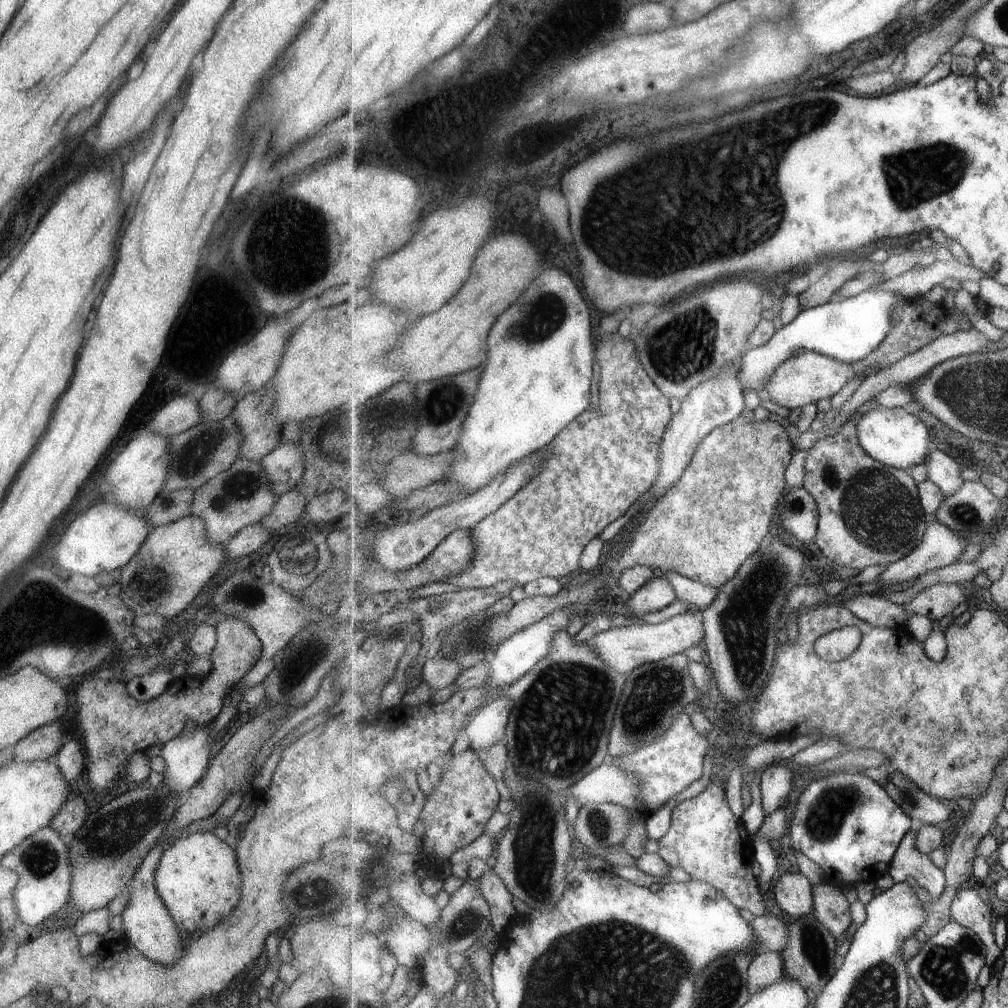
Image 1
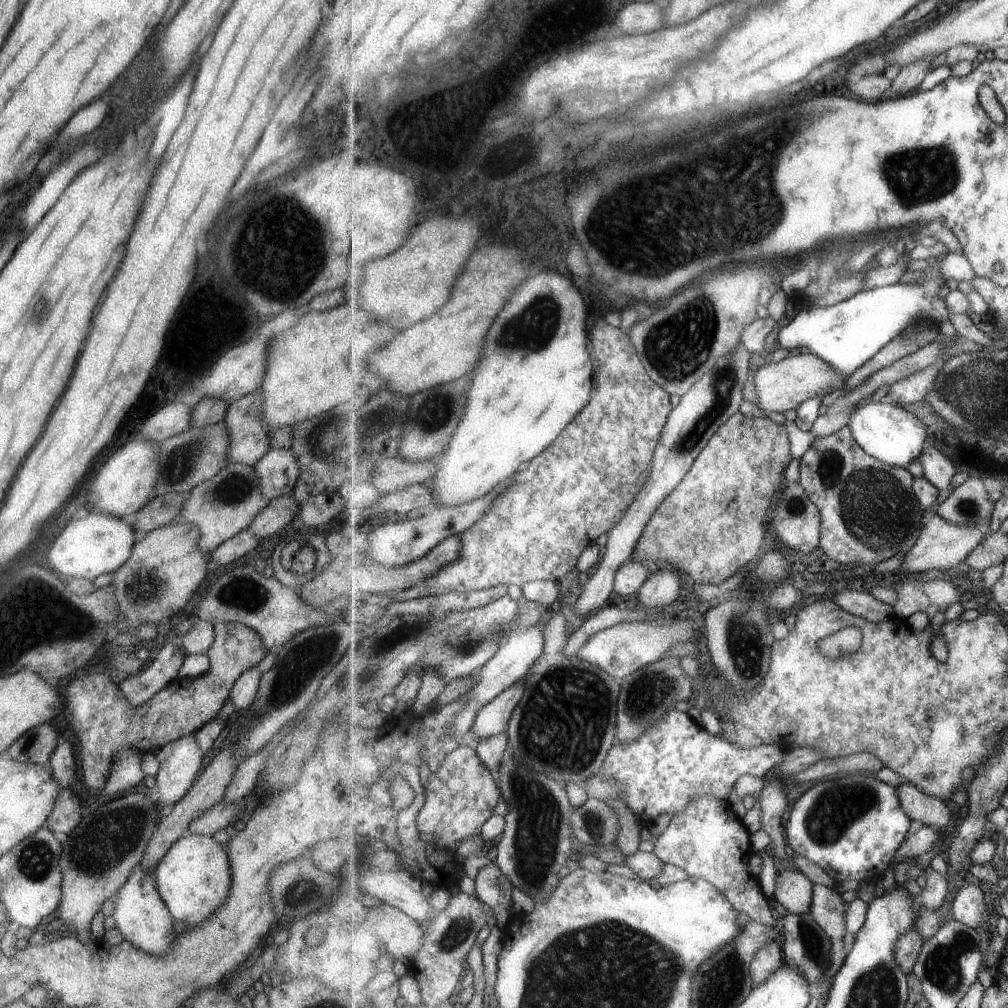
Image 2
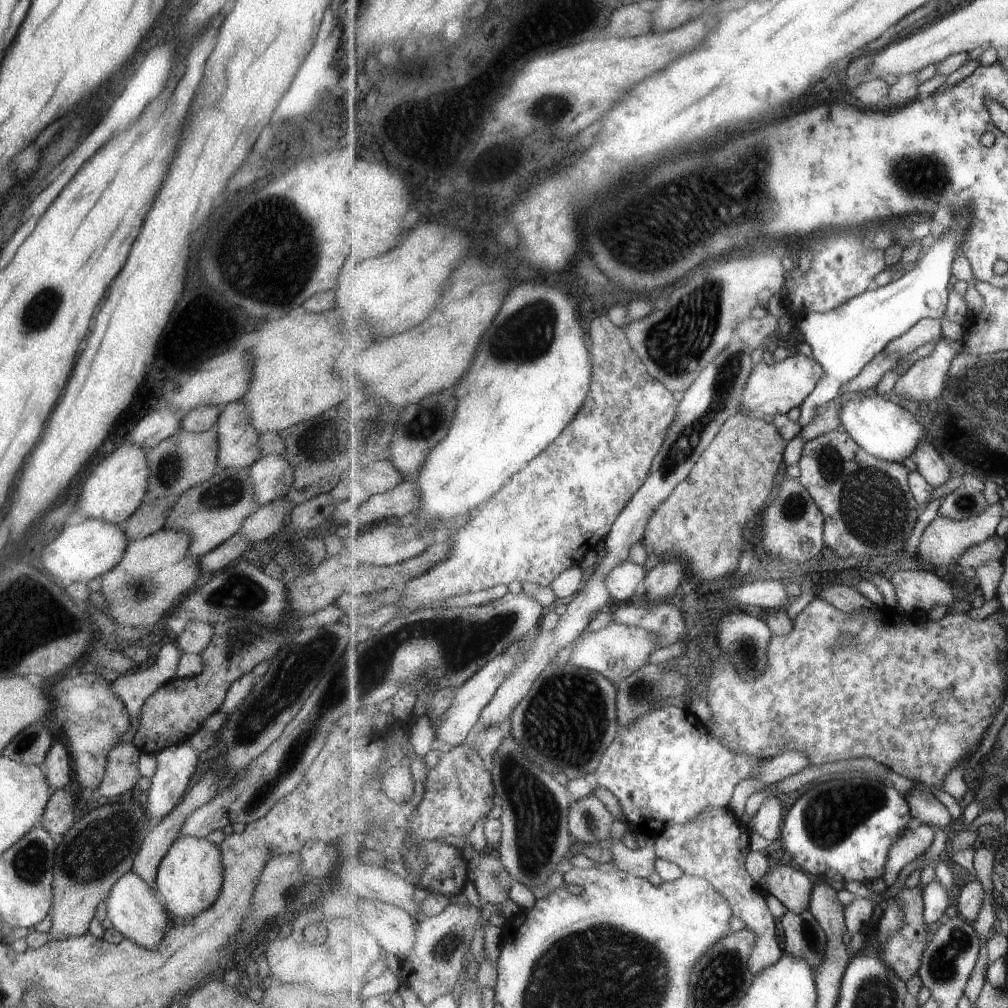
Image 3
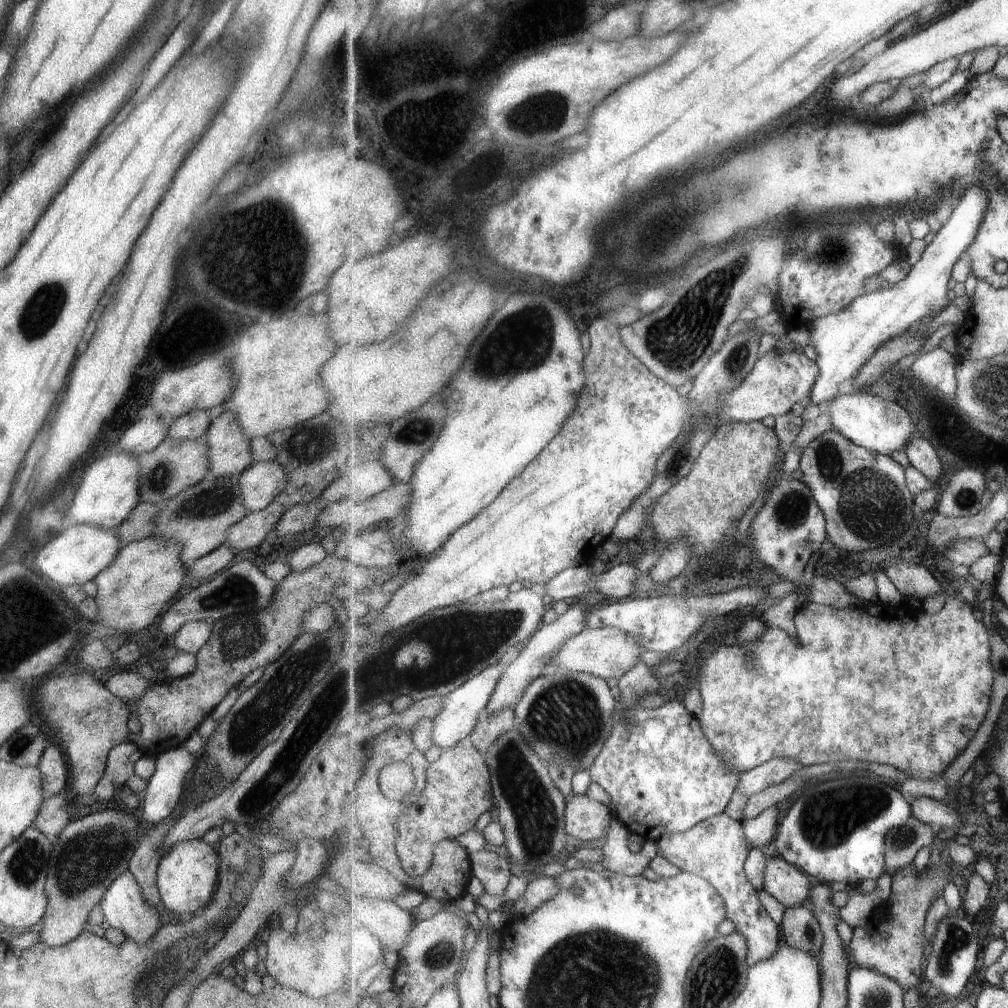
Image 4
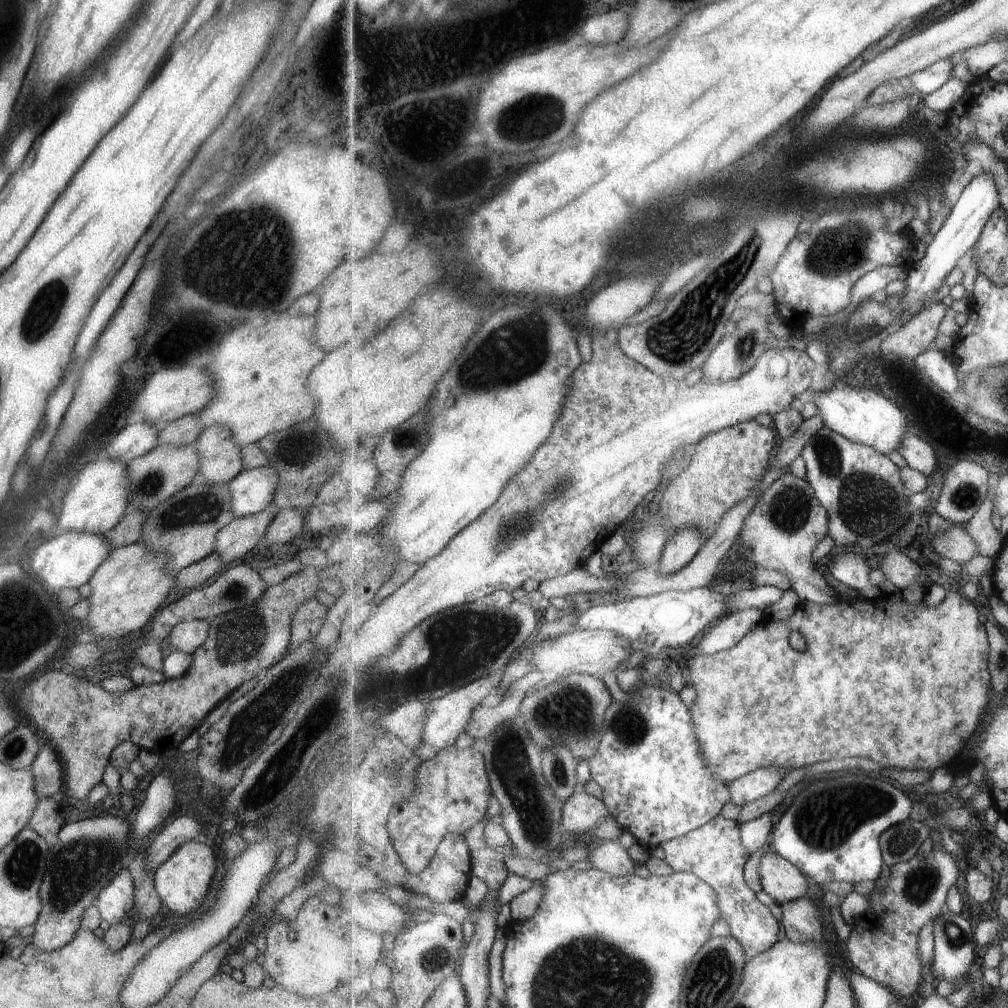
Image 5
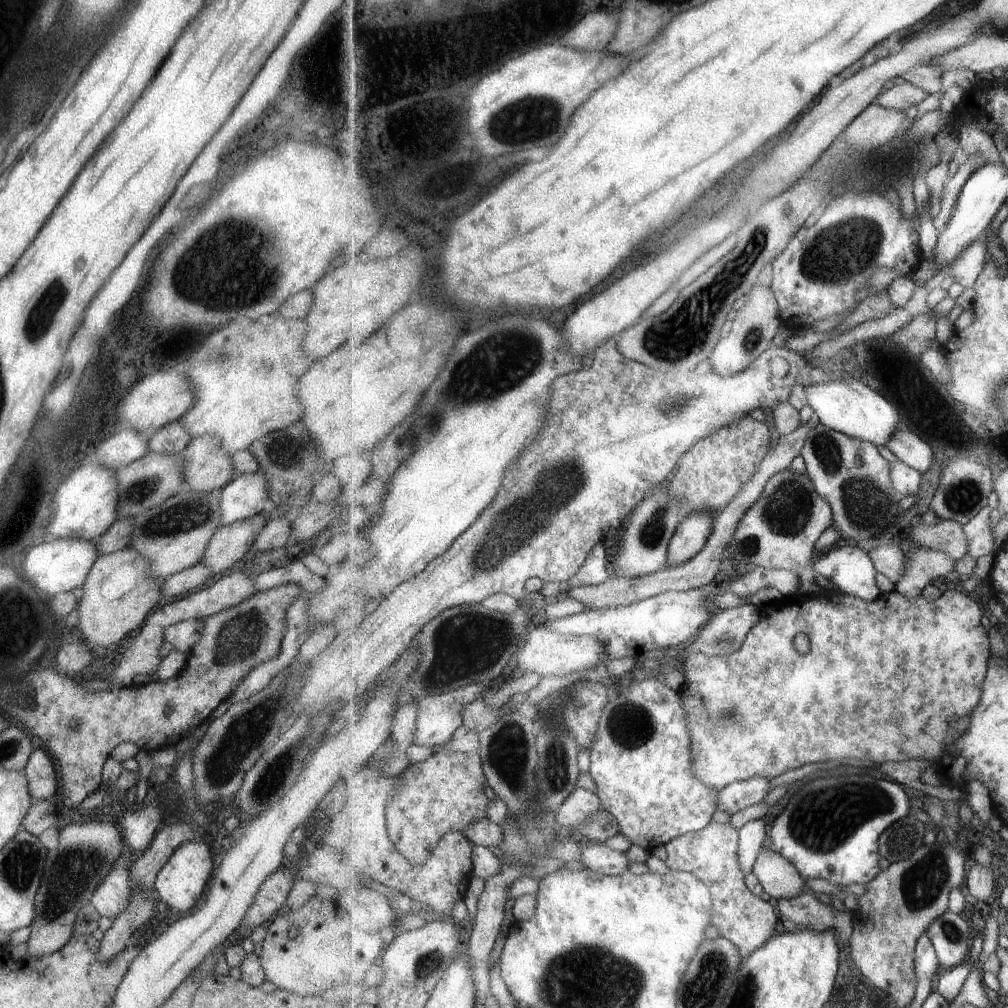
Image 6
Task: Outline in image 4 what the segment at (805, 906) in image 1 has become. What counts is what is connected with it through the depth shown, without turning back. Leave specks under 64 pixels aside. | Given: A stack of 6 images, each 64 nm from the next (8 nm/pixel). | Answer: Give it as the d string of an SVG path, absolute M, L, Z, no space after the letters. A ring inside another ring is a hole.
M769 857L764 890L785 907L809 905L813 878L783 857Z

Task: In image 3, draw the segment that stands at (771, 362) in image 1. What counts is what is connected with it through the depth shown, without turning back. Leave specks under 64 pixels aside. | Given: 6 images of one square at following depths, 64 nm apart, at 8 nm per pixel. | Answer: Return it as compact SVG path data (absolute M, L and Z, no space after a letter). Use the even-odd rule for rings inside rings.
M970 207L955 215L953 223L936 239L933 246L927 250L927 254L919 258L917 266L896 281L882 287L869 288L833 310L824 313L810 312L796 319L793 330L788 333L788 338L783 344L793 351L798 344L794 339L799 334L803 342L811 347L812 356L820 362L826 372L818 382L817 388L799 407L797 421L804 428L817 416L817 410L823 410L828 402L839 396L845 383L859 376L893 339L905 334L920 320L926 318L940 320L943 336L951 340L966 335L964 326L952 322L945 314L950 292L951 262L955 258L955 250L961 249L965 242L971 219L974 219L974 215Z

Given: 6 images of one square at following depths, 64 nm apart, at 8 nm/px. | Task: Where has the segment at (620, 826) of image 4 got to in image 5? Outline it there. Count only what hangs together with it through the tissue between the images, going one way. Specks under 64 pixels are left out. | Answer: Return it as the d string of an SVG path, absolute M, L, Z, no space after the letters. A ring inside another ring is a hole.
M607 839L601 841L599 847L590 851L589 862L593 864L593 868L611 873L614 877L633 875L633 872L637 870L637 866L645 865L653 857L650 852L649 849L645 862L635 862L629 856L629 852L619 844L618 839Z

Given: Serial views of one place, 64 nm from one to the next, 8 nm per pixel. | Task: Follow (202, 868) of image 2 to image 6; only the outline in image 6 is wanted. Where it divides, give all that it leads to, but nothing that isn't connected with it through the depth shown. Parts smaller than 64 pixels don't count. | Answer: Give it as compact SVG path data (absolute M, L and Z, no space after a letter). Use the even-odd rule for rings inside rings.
M197 840L182 842L171 853L159 872L156 872L154 891L158 894L158 899L163 900L168 908L173 908L177 912L187 912L201 898L211 870L213 870L213 864L209 857L209 846Z

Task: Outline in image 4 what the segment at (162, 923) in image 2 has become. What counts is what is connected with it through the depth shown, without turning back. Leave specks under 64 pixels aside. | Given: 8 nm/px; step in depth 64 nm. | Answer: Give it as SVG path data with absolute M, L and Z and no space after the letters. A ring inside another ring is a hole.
M129 871L122 872L113 880L98 903L109 926L120 930L127 939L134 940L138 945L151 940L162 924L159 910L153 905L148 905L141 887Z

